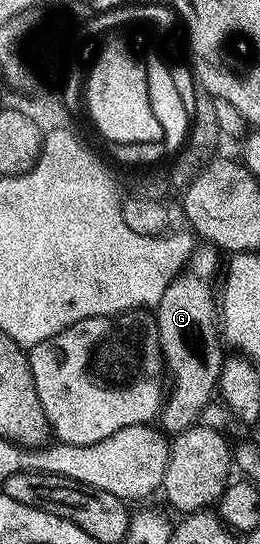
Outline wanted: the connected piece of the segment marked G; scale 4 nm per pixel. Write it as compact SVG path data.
M204 243L199 247L193 248L192 259L188 262L183 273L180 273L174 280L170 283L170 287L166 287L166 291L162 295L162 299L154 307L154 313L156 313L156 321L154 320L154 328L158 339L160 340L160 355L164 358L164 368L166 370L167 380L170 382L170 388L167 390L166 396L163 398L162 404L160 406L160 411L158 414L158 425L165 434L175 435L192 428L193 425L197 424L201 420L200 417L204 413L204 408L211 403L212 397L217 396L218 386L220 383L220 368L223 367L226 360L226 353L220 350L220 345L222 346L222 337L218 332L218 301L214 296L214 289L212 293L212 276L216 273L216 256L218 256L217 250L213 246Z

